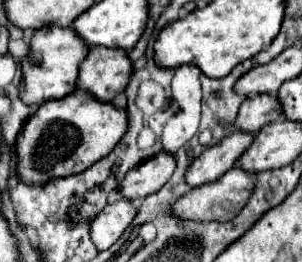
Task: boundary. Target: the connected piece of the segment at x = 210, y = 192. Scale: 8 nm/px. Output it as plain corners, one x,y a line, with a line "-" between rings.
232,167
218,181
206,183
206,185
196,187
196,189
190,189
184,197
180,197
174,203
172,215
176,215
178,219
184,219
184,221
228,221
228,219
236,217
240,213
240,209
248,203
248,199
252,195
254,181
256,181
254,173
246,173
242,169

